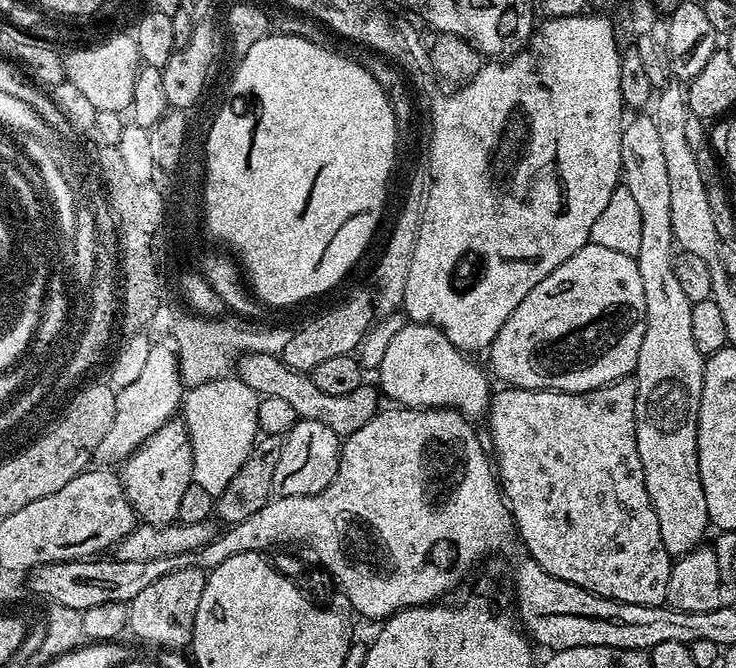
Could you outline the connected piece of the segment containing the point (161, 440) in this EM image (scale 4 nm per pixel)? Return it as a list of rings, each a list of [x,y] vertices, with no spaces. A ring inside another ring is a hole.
[[[171,418],[145,444],[133,450],[127,460],[123,461],[118,475],[124,484],[124,493],[130,502],[132,509],[136,511],[137,517],[145,524],[170,524],[177,519],[182,494],[193,483],[192,479],[192,443],[188,437],[188,427],[184,425],[183,419]]]

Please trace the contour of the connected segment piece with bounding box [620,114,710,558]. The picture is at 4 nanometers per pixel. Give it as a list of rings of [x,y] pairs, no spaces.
[[[636,114],[622,129],[623,187],[634,198],[642,218],[642,242],[634,257],[638,274],[642,274],[642,290],[646,294],[646,338],[642,338],[642,350],[638,350],[636,381],[636,441],[638,458],[642,462],[646,490],[658,514],[658,530],[662,530],[662,546],[669,556],[679,558],[705,543],[704,535],[710,532],[706,510],[706,494],[702,490],[702,478],[698,470],[698,414],[702,402],[705,357],[694,346],[694,333],[690,330],[690,314],[693,302],[678,282],[674,249],[676,240],[670,226],[670,178],[666,178],[666,157],[662,155],[662,142],[651,115]]]

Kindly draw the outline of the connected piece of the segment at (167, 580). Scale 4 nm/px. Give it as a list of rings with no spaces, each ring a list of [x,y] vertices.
[[[179,568],[166,574],[158,582],[150,582],[150,586],[142,590],[142,594],[127,603],[127,631],[133,632],[140,640],[149,640],[152,644],[172,648],[168,650],[187,649],[192,642],[194,614],[198,614],[198,602],[202,602],[205,579],[205,569]]]

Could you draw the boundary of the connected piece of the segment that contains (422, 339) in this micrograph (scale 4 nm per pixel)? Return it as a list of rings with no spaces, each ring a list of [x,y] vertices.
[[[405,323],[390,338],[390,346],[386,346],[386,354],[378,369],[380,384],[378,388],[385,396],[388,395],[393,405],[406,408],[454,408],[464,413],[469,418],[483,417],[487,413],[490,403],[490,391],[488,392],[489,373],[475,364],[469,353],[461,352],[446,338],[446,334],[439,332],[429,324]]]

